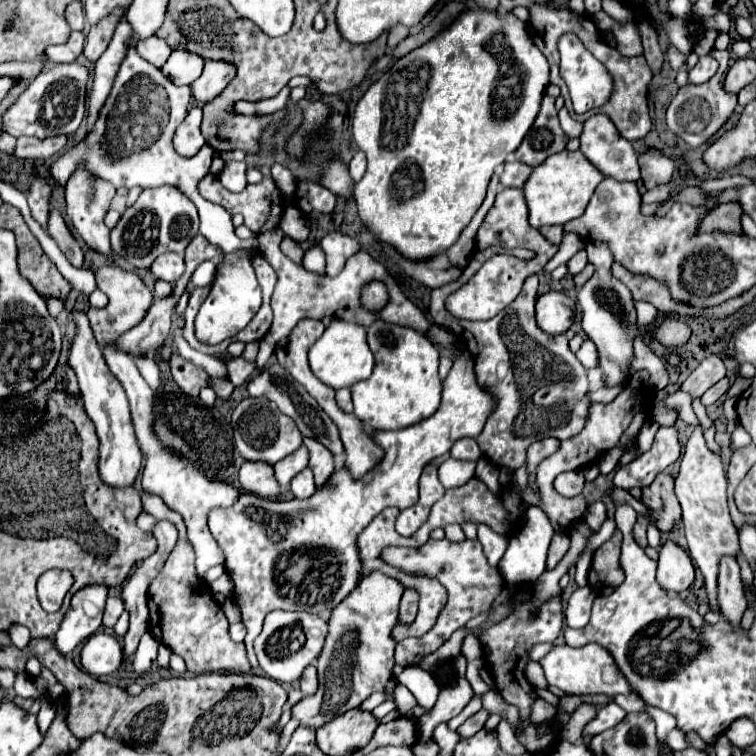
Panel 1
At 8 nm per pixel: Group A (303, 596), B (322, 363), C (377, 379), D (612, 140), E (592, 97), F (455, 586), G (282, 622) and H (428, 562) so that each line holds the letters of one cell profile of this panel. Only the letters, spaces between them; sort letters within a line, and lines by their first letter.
A
B
C
D
E
F H
G

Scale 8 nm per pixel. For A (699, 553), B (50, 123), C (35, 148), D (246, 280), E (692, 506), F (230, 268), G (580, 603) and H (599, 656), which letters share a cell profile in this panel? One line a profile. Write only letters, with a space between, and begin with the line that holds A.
A E
B
C
D F
G
H

